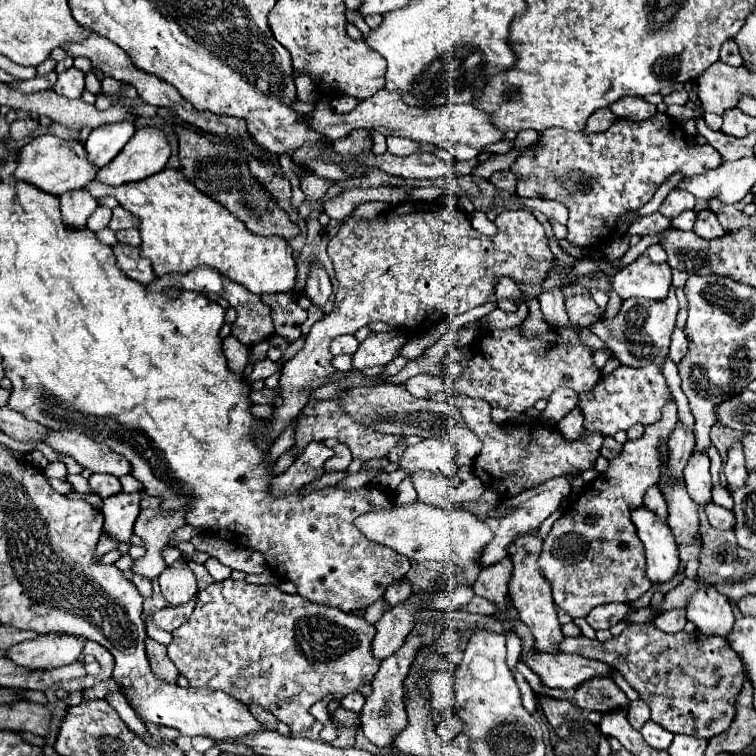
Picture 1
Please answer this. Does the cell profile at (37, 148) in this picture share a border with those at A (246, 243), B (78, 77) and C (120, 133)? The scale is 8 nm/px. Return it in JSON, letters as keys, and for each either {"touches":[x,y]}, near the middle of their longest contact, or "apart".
{"A":{"touches":[86,183]},"B":"apart","C":{"touches":[85,158]}}

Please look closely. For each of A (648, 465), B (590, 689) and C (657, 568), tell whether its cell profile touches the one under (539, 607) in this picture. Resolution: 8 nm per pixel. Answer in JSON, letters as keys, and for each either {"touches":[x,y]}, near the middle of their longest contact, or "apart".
{"A":{"touches":[544,577]},"B":"apart","C":"apart"}

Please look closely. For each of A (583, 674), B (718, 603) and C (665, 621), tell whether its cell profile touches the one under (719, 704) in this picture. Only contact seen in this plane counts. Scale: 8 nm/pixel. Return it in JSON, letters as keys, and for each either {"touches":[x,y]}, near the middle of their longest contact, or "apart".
{"A":{"touches":[589,658]},"B":{"touches":[710,635]},"C":{"touches":[664,630]}}

